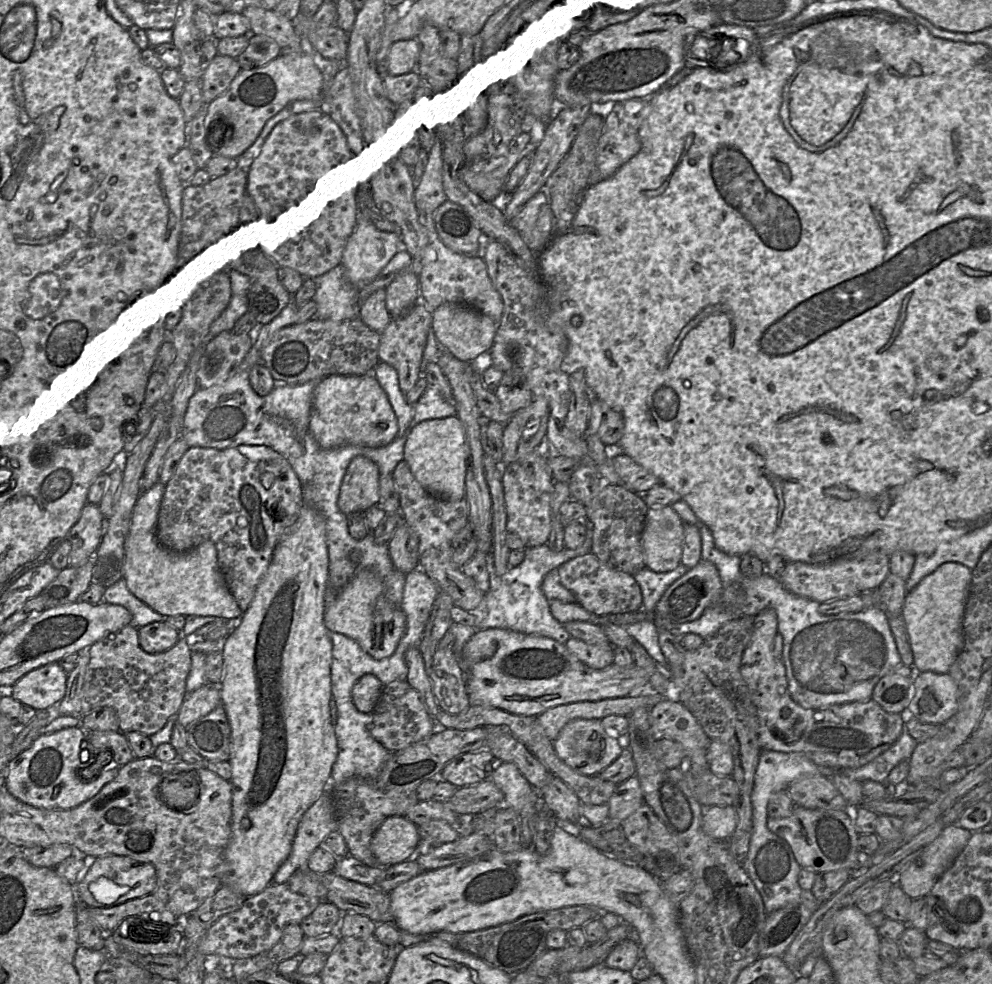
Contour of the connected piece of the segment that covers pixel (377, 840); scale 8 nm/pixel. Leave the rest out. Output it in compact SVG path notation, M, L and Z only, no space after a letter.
M391 816L375 832L370 848L381 864L392 866L414 859L419 853L420 843L415 823L406 816Z

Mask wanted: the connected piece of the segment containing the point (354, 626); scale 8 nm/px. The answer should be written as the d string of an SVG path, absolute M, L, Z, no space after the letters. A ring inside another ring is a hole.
M370 568L358 571L335 599L328 602L324 614L324 624L329 632L342 633L355 640L378 660L395 652L406 630L406 623L405 613L385 597L381 578Z

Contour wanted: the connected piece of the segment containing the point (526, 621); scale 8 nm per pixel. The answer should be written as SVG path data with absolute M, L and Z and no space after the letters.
M585 521L586 538L576 549L563 548L559 552L552 551L546 544L525 549L525 558L521 564L510 568L500 578L492 578L492 588L485 594L481 604L473 610L477 618L477 629L503 628L528 635L549 637L561 644L571 638L564 625L551 614L549 600L542 591L544 577L565 562L591 552L593 532Z

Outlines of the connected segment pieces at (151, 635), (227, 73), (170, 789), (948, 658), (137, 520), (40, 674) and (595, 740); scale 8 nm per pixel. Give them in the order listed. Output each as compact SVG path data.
M154 621L138 628L139 645L149 654L167 651L178 642L182 635L182 632L163 621Z
M217 54L203 71L201 91L204 106L222 95L241 70L237 58Z
M172 771L159 785L160 798L174 810L191 808L198 801L199 794L199 776L195 772Z
M958 562L941 564L906 594L902 608L914 665L920 671L945 674L964 646L963 618L972 570Z
M157 482L147 491L141 492L134 505L128 536L124 545L122 577L127 588L139 600L162 615L216 616L225 619L242 617L243 612L229 591L220 570L217 551L213 542L206 540L187 552L175 553L163 548L157 541L155 531L164 491L165 484Z
M52 662L28 672L21 677L9 690L1 691L7 691L15 700L19 701L23 705L27 704L37 711L44 709L55 709L56 705L63 699L65 695L67 676L68 674L58 662Z
M574 719L561 729L553 747L563 763L574 771L585 776L597 776L620 756L624 742L606 731L599 719Z

